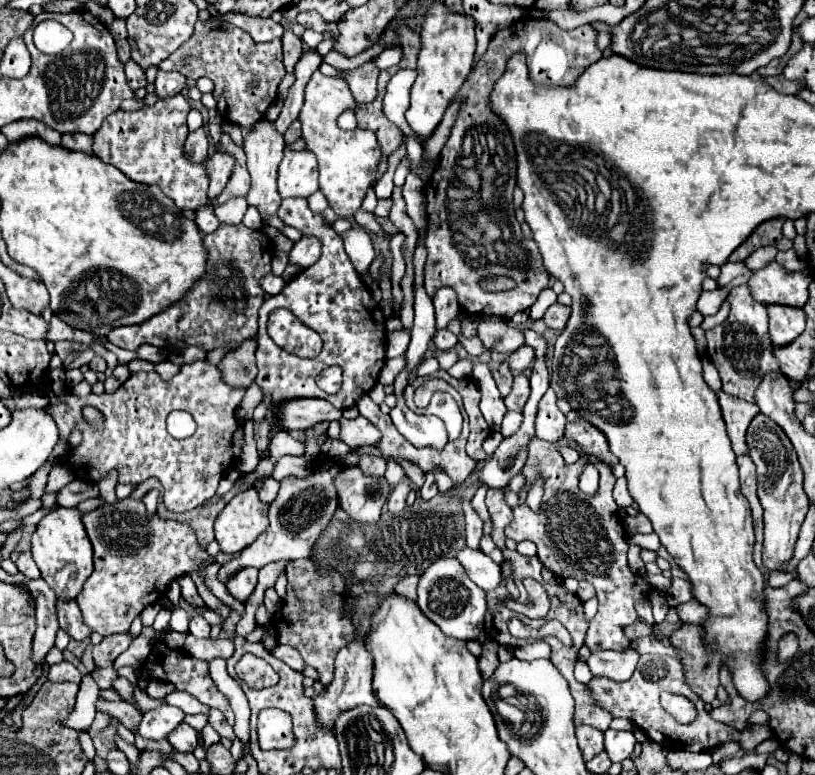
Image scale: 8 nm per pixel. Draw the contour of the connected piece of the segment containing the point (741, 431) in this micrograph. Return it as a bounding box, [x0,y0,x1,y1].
[717,390,759,454]

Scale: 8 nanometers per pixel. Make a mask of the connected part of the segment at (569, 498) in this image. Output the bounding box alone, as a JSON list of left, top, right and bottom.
[505,438,653,652]

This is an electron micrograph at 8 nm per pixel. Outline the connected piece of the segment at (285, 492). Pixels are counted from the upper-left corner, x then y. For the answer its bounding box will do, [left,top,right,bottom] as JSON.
[219,460,339,582]

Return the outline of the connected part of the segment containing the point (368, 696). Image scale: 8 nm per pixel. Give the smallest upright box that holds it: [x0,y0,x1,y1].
[313,638,379,730]

